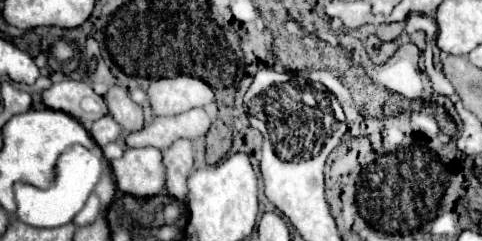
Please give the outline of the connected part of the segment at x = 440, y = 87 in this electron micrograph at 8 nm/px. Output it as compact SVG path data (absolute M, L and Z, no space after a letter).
M432 67L432 87L434 87L434 91L436 91L438 95L440 95L440 93L448 93L448 95L454 93L452 83L442 75L442 71L436 71L434 67Z

